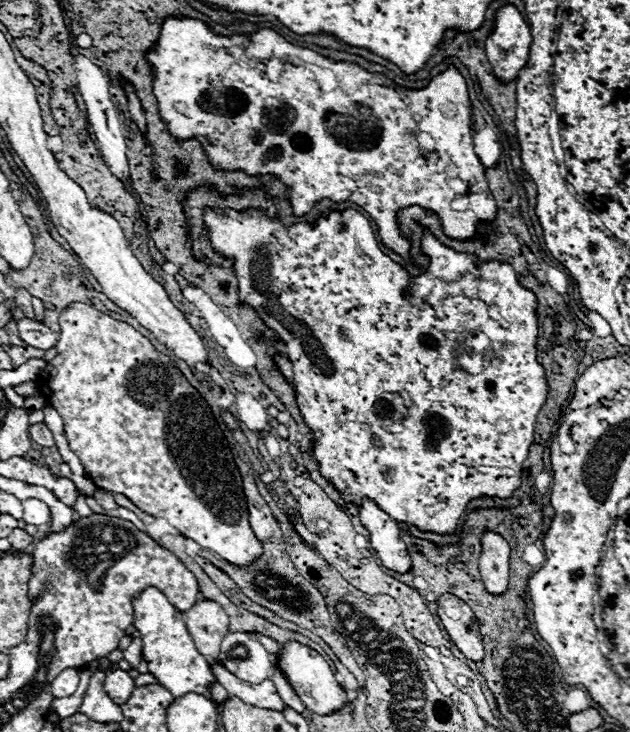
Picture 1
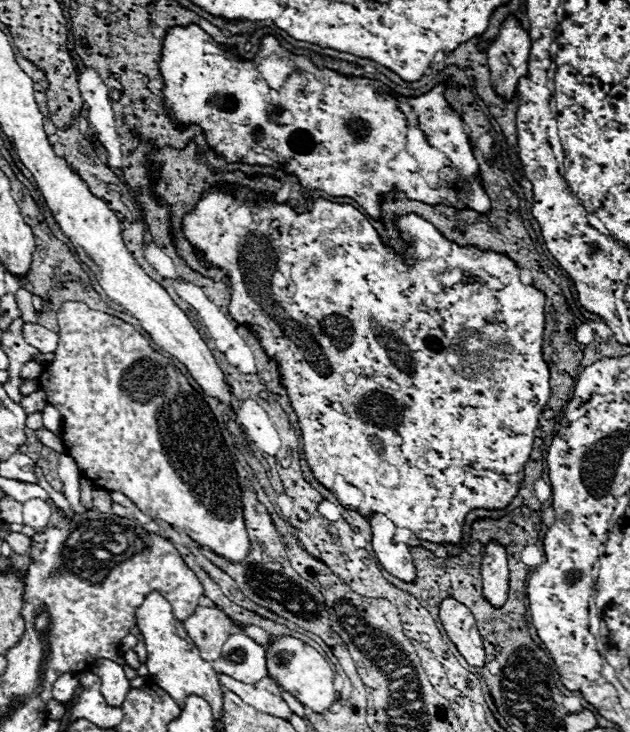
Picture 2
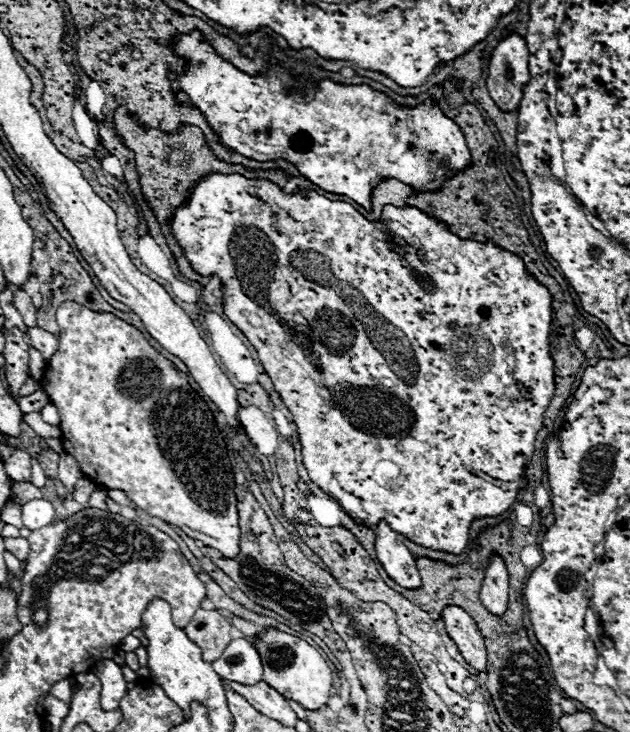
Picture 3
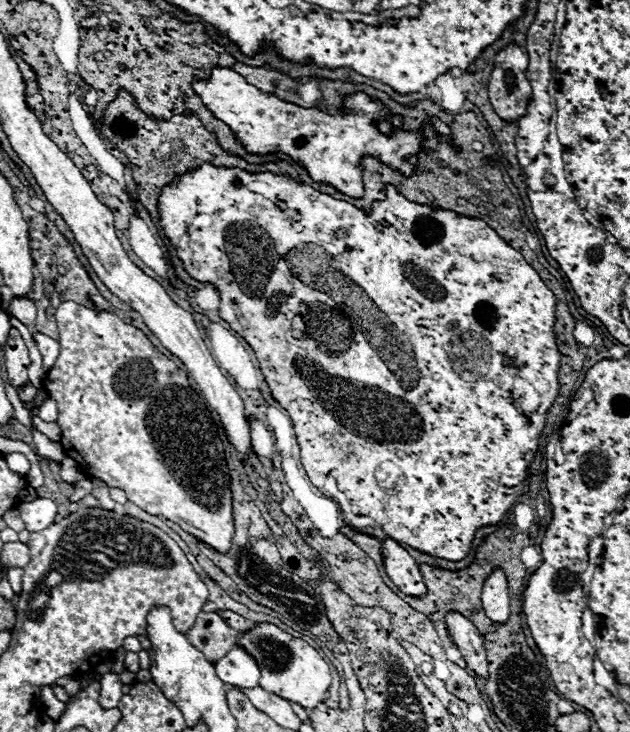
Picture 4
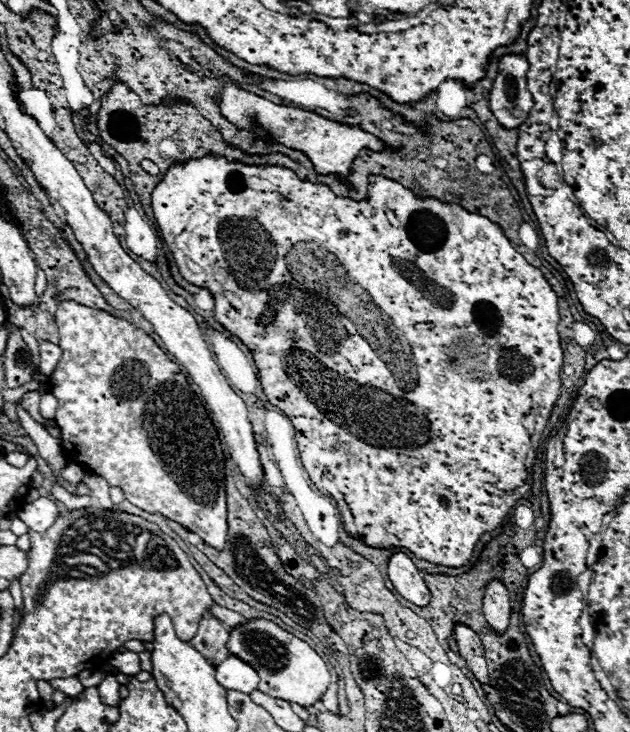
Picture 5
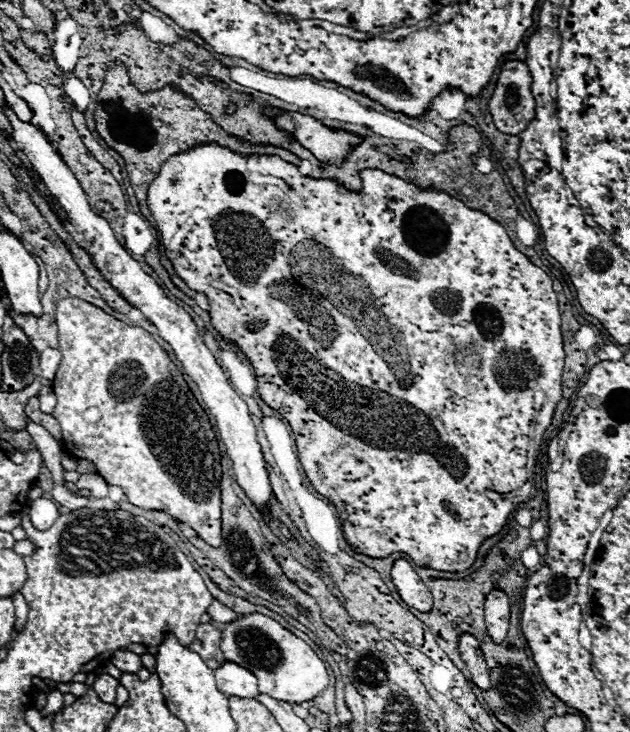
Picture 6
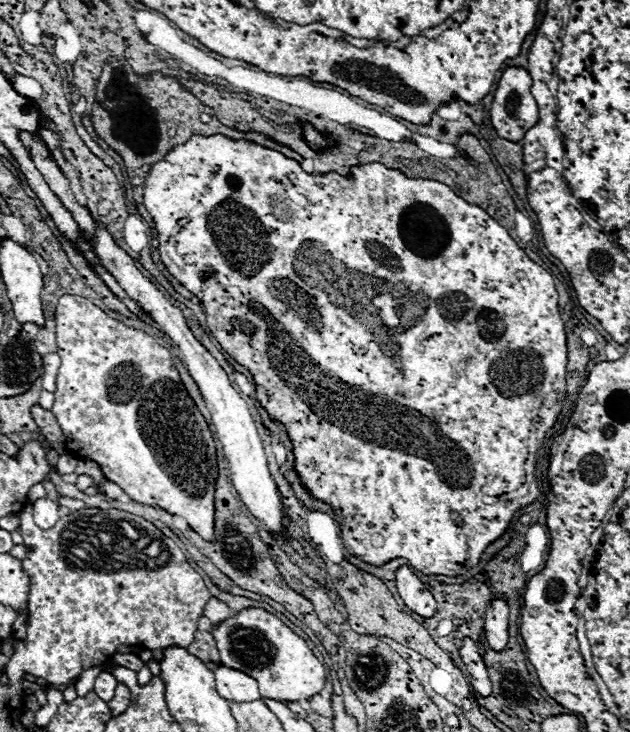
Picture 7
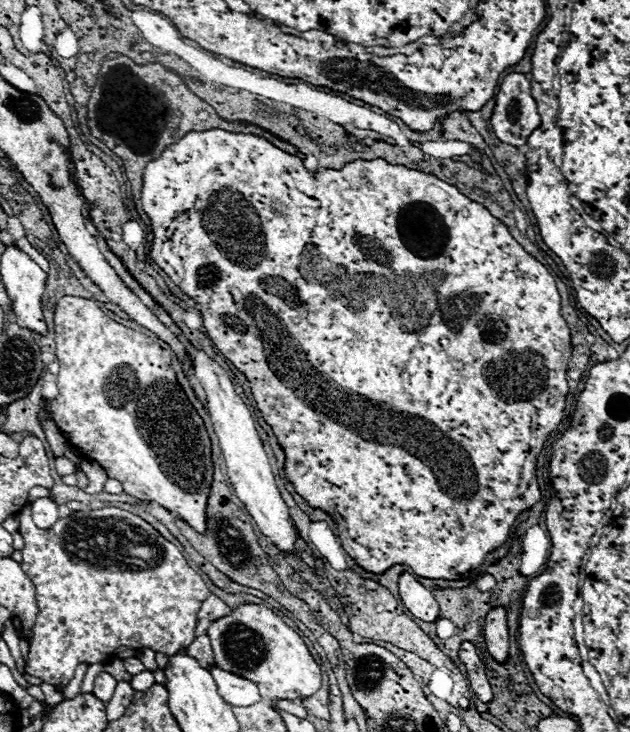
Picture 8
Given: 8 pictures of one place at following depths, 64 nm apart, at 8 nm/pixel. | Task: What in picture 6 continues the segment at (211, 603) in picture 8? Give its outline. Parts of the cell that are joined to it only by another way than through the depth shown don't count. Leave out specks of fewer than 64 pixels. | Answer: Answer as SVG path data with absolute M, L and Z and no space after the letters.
M214 600L214 602L208 606L206 612L210 614L212 620L216 620L216 624L228 624L228 622L234 622L236 618L240 618L236 612L232 612L230 608L222 606L218 600Z

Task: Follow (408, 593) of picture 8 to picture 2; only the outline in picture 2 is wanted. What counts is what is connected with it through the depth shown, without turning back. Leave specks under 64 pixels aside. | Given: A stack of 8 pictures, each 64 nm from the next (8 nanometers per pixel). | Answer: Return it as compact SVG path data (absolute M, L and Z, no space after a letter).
M374 514L366 518L372 530L372 550L380 564L394 576L412 582L416 576L416 568L410 556L410 550L404 542L396 542L396 526L384 514Z

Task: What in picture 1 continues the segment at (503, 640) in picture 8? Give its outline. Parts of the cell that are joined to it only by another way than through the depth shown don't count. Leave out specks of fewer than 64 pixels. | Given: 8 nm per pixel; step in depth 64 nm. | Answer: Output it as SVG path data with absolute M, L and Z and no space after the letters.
M496 532L482 534L480 574L492 594L502 594L508 588L510 572L510 544Z

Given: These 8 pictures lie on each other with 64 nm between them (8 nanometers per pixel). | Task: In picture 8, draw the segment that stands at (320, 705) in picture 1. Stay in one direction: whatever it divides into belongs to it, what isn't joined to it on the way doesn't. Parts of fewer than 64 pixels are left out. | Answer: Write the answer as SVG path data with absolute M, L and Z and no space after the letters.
M238 606L232 614L212 622L208 636L212 640L216 666L256 682L264 700L302 700L316 694L322 686L322 670L304 640L264 606Z

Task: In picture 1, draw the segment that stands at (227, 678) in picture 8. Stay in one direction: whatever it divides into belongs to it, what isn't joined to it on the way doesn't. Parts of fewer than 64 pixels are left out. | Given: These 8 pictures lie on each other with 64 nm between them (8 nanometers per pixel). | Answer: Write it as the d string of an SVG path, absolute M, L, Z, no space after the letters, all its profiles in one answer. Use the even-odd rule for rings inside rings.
M230 632L224 636L218 660L240 680L260 684L272 676L272 660L264 646L250 632ZM236 646L246 648L246 658L236 656L232 650Z

